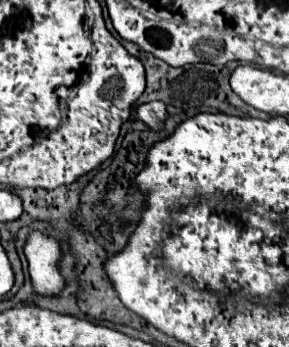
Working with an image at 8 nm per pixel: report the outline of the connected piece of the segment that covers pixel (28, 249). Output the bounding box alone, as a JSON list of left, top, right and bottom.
[24,231,64,295]

